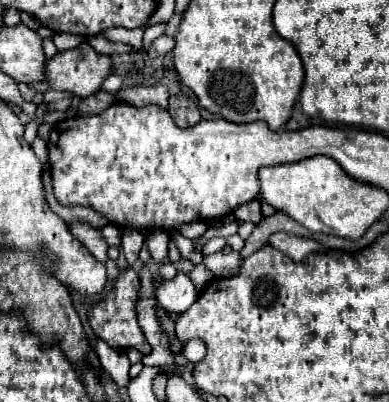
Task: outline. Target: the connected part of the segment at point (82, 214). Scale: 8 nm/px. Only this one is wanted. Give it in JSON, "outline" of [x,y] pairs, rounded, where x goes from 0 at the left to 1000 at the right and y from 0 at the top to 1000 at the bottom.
{"outline":[[[113,430],[113,470],[118,470],[118,490],[123,490],[123,510],[129,520],[154,535],[170,555],[195,555],[195,550],[216,550],[216,555],[237,555],[237,560],[267,560],[267,540],[247,535],[247,525],[226,520],[226,515],[154,515],[134,485],[134,455],[129,455],[129,430]]]}

